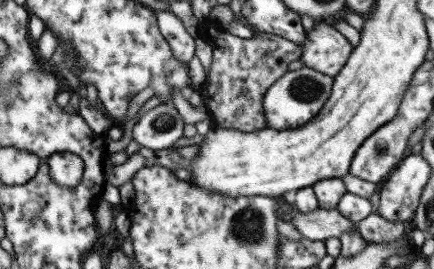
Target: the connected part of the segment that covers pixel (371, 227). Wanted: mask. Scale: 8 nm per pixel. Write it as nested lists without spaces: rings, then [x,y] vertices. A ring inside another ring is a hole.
[[[372,213],[359,222],[359,232],[366,242],[392,242],[405,236],[406,228],[402,221],[392,222]]]

